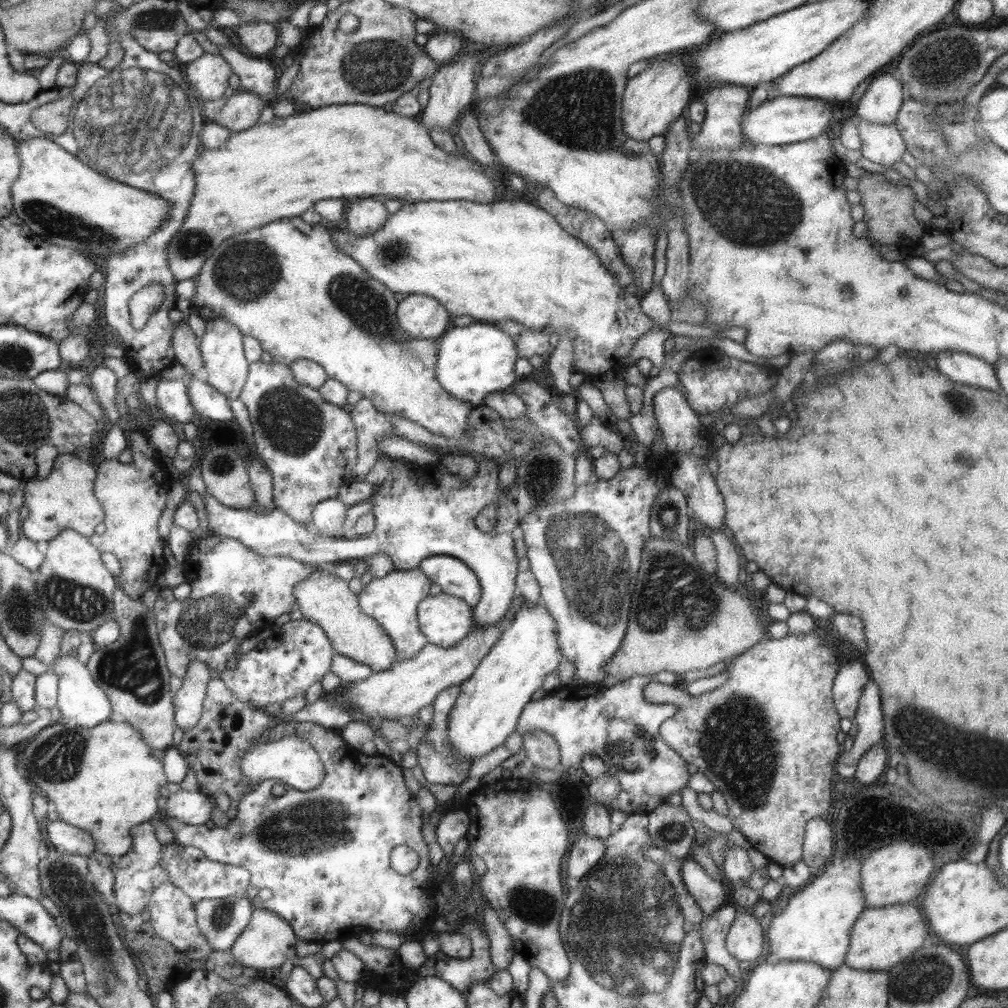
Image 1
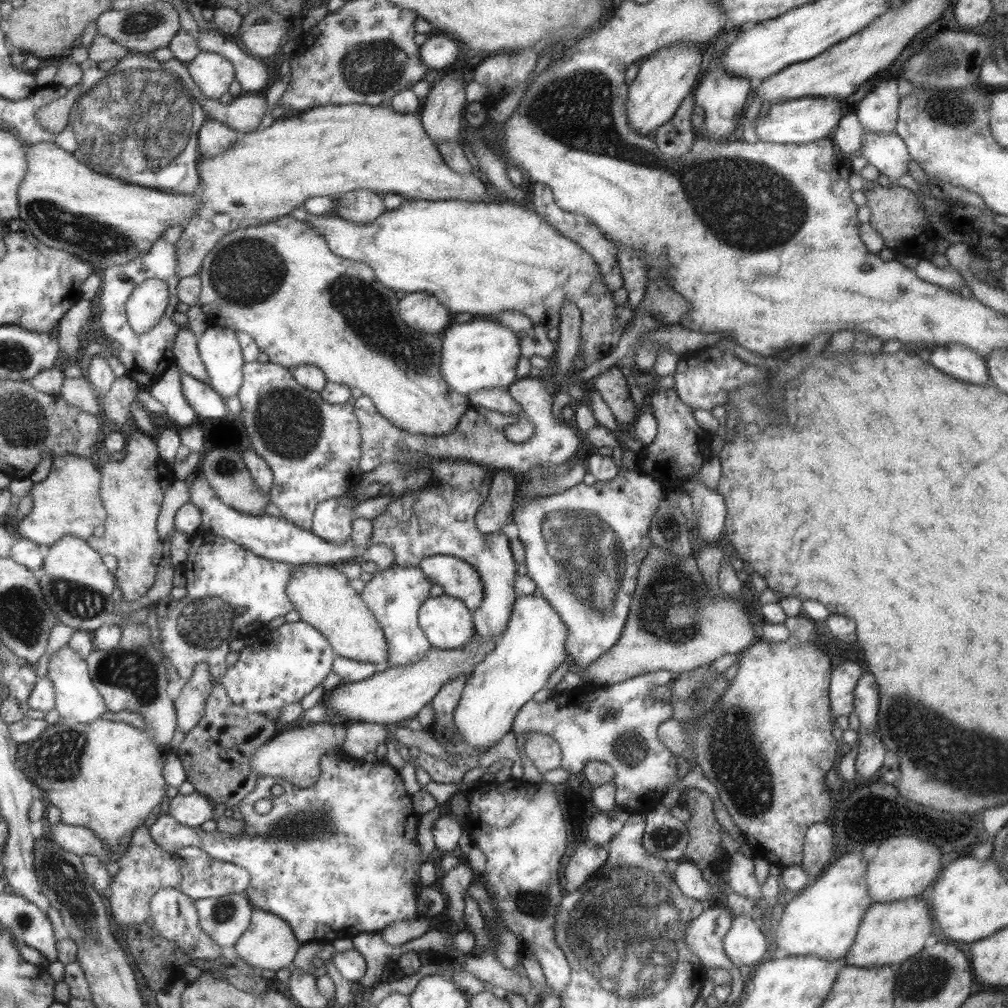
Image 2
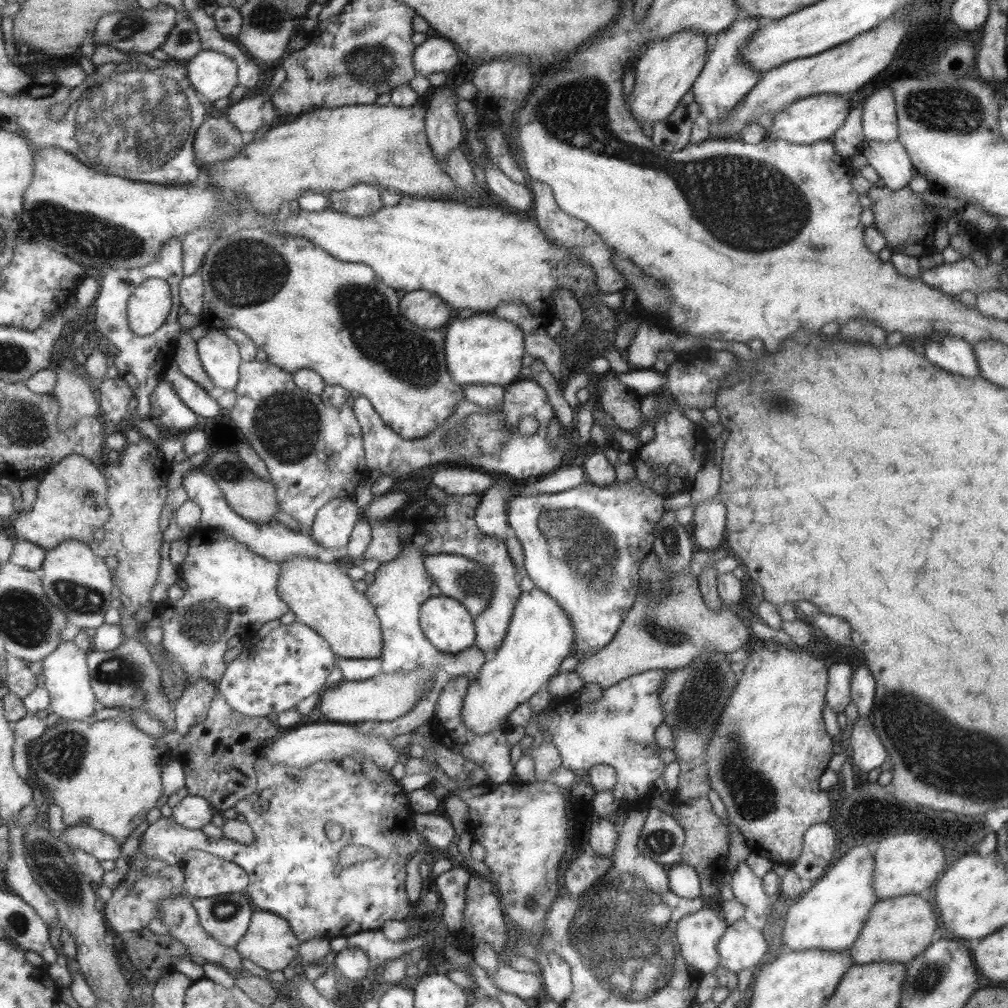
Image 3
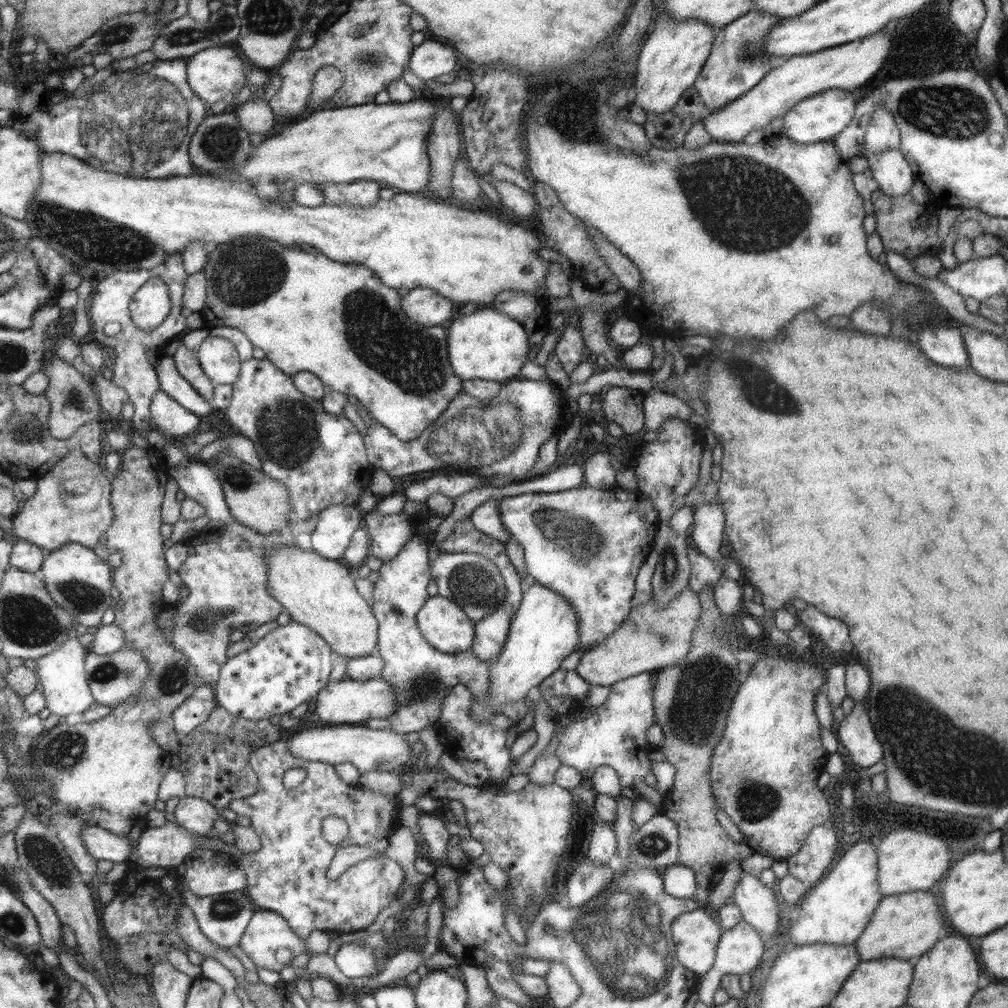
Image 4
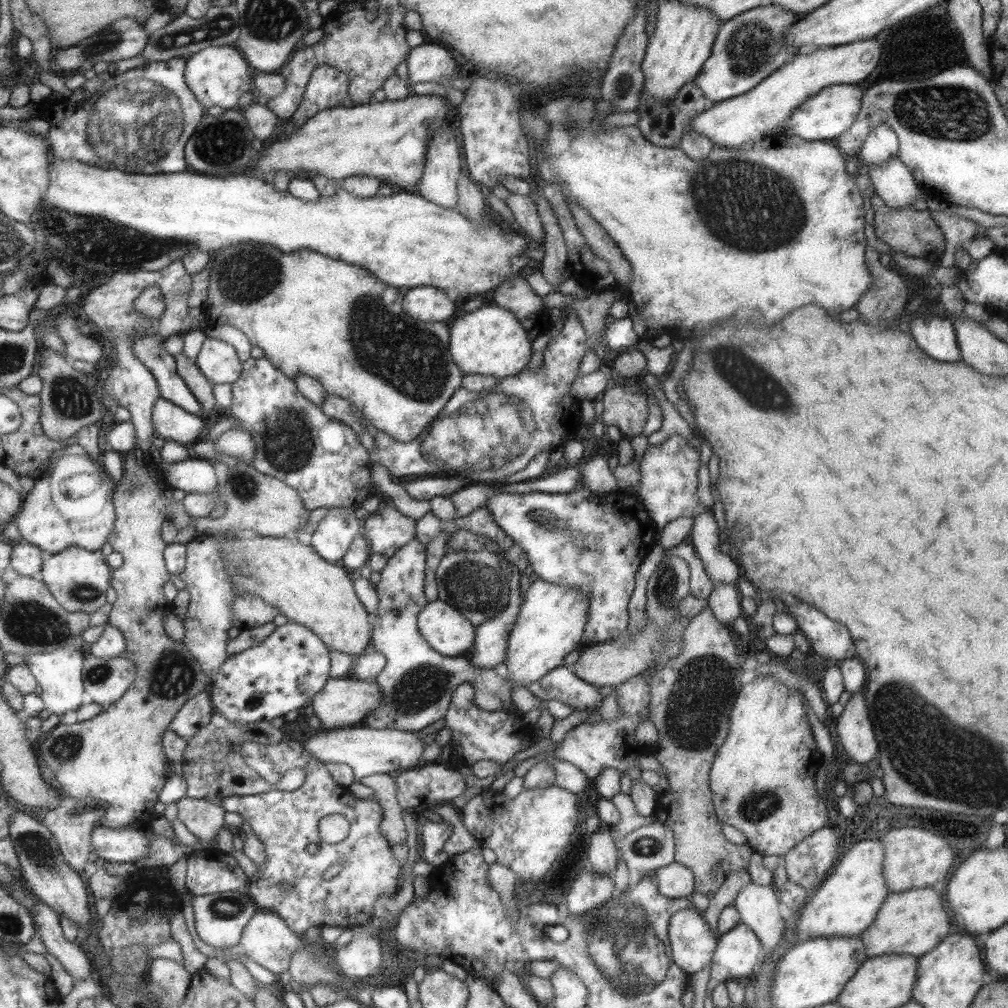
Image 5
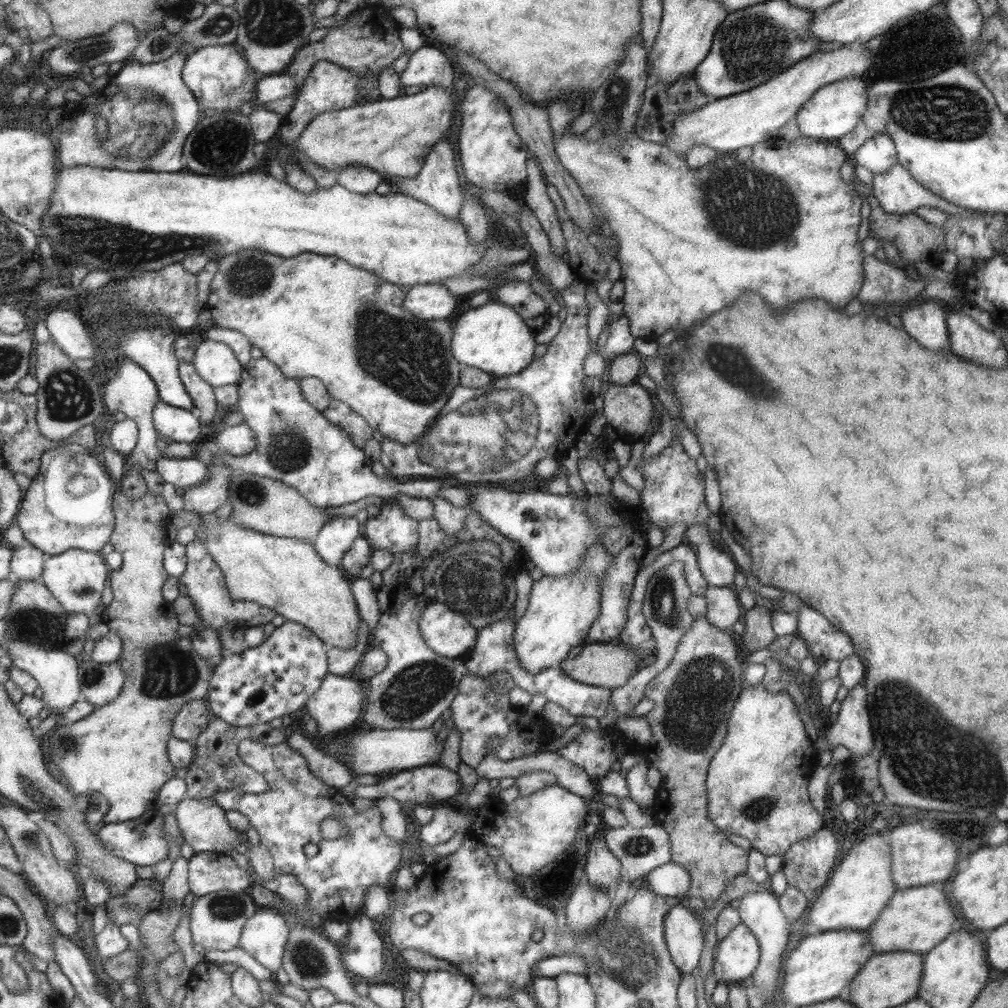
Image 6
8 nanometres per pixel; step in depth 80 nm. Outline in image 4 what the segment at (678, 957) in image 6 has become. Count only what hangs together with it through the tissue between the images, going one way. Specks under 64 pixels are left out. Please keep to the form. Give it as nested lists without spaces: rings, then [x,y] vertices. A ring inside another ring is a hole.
[[[706,907],[682,912],[670,924],[675,960],[687,971],[705,975],[713,966],[722,931]]]

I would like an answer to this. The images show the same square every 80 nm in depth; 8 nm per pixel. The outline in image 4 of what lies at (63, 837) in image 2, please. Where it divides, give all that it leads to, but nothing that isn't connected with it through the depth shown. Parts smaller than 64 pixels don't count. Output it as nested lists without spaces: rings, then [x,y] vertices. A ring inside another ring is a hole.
[[[86,826],[81,831],[81,838],[84,842],[87,852],[97,860],[109,860],[109,862],[123,862],[128,864],[128,860],[131,858],[131,854],[136,849],[136,843],[132,843],[127,835],[116,835],[110,833],[108,830],[101,828],[100,826]]]

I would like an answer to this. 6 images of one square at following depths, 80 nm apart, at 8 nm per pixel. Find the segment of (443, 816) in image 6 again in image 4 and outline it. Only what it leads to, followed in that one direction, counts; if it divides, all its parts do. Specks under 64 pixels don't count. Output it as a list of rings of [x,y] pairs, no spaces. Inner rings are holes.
[[[420,813],[417,826],[419,827],[417,835],[427,846],[427,859],[434,864],[446,864],[447,842],[449,842],[450,834],[443,822],[428,813]]]

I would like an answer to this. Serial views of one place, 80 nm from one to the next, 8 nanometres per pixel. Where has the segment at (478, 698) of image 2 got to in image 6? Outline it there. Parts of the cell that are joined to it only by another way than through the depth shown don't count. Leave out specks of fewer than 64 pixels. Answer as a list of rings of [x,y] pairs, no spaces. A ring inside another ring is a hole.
[[[601,544],[587,548],[580,567],[571,574],[543,575],[533,581],[527,608],[515,623],[513,646],[518,661],[531,674],[557,668],[574,646],[584,644],[591,623],[599,615],[600,580],[610,565],[609,554]]]

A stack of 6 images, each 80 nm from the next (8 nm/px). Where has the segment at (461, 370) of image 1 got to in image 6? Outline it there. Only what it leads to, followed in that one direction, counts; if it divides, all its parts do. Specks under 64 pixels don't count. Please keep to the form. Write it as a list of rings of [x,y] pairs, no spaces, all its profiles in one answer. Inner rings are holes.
[[[495,300],[477,308],[469,308],[455,320],[451,350],[461,365],[488,372],[496,378],[517,374],[532,361],[535,335],[513,308]]]

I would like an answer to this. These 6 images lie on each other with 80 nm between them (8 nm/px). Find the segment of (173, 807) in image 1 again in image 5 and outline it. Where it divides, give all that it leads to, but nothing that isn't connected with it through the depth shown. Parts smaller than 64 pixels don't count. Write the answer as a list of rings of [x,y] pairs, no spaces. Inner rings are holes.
[[[187,796],[180,798],[175,804],[178,808],[177,818],[200,840],[202,846],[215,840],[217,832],[226,828],[223,821],[226,810],[219,805]]]

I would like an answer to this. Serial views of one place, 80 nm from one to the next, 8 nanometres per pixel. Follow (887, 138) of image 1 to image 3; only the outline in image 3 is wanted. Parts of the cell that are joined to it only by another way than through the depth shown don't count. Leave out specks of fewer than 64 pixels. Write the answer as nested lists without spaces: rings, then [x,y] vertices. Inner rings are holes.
[[[867,141],[861,150],[863,156],[883,180],[883,186],[889,190],[901,190],[908,186],[914,168],[903,145],[897,141]]]

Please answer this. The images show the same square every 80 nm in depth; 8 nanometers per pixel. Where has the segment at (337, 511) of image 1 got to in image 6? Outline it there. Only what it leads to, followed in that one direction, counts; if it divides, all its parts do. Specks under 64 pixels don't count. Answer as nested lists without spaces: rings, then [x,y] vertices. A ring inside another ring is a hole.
[[[339,515],[323,524],[319,535],[311,540],[315,553],[327,566],[339,566],[345,552],[361,536],[361,523],[357,517]]]

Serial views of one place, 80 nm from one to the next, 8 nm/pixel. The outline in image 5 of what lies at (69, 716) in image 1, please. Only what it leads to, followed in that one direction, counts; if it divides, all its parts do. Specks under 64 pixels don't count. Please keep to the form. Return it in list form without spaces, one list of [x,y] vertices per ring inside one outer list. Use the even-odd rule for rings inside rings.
[[[67,643],[64,648],[56,649],[53,652],[38,652],[24,656],[23,662],[30,667],[30,671],[38,683],[38,693],[42,698],[44,708],[50,714],[61,716],[65,712],[75,710],[81,703],[87,701],[80,673],[85,654],[85,648],[73,649]]]

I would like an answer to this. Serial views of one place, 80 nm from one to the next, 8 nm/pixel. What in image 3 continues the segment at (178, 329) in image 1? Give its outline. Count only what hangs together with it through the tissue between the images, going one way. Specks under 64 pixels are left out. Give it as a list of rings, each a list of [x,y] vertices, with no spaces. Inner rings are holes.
[[[182,329],[176,338],[173,362],[183,376],[196,382],[207,394],[214,393],[215,386],[201,366],[196,353],[196,342],[193,342],[187,329]]]

